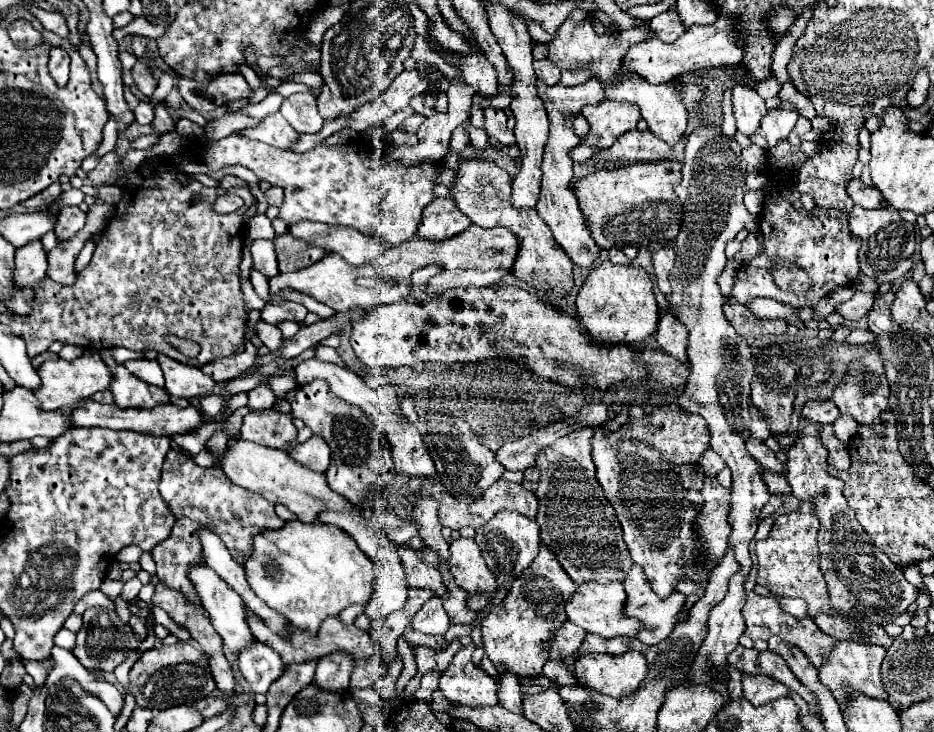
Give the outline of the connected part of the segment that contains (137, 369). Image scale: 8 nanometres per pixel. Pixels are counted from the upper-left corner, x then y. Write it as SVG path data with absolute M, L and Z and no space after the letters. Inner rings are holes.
M150 359L126 361L124 367L126 367L134 377L138 377L140 381L146 381L148 385L162 387L162 389L164 389L164 377L162 377L162 369L160 369L158 361L150 361Z

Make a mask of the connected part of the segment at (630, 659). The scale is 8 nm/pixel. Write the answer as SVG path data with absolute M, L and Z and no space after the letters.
M634 649L618 657L588 653L588 657L576 659L574 671L586 687L620 699L640 689L648 675L648 663L644 655Z

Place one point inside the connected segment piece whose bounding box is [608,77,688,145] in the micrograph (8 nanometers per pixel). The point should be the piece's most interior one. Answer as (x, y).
(661, 106)

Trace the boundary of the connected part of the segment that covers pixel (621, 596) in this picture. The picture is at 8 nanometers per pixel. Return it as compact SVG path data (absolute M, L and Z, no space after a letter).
M610 581L606 585L588 583L588 585L578 587L574 597L568 599L566 615L574 625L586 629L588 633L596 633L596 635L606 637L606 639L626 637L628 641L634 641L638 637L638 633L644 629L644 625L640 625L638 619L626 619L624 603L626 603L626 591L624 591L620 581Z

